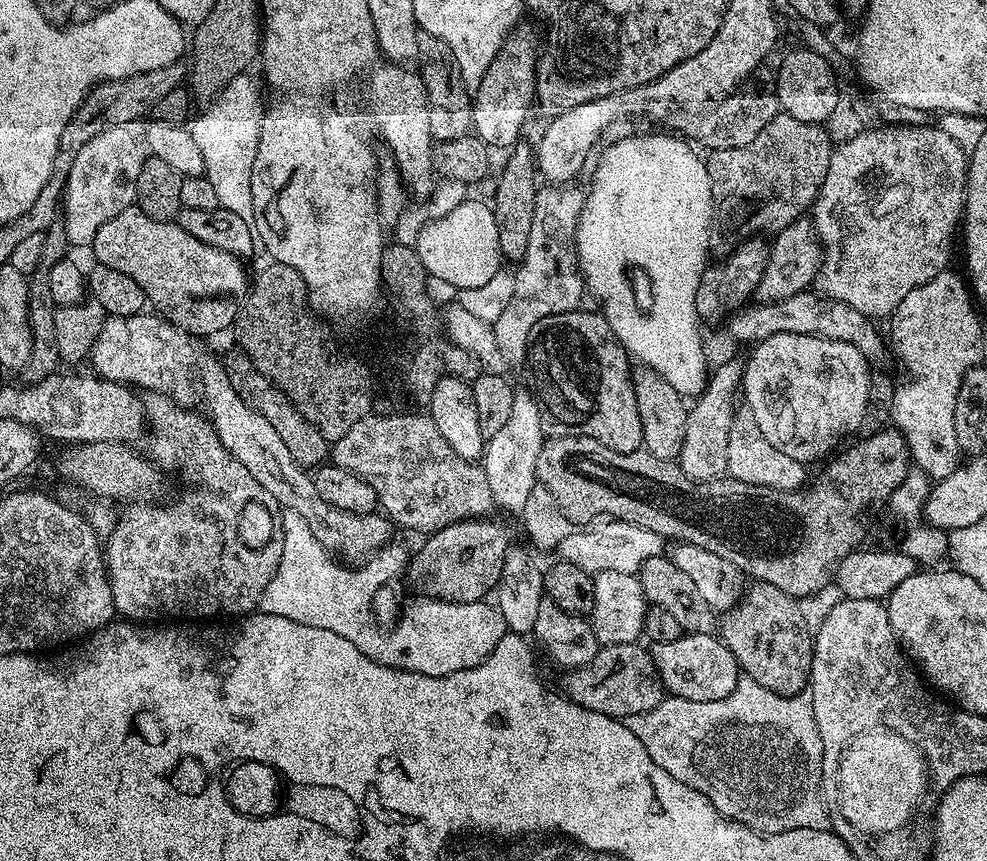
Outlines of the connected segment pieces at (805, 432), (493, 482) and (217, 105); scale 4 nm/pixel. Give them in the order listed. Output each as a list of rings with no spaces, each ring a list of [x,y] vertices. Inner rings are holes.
[[[779,332],[773,336],[767,336],[765,340],[759,341],[755,345],[756,348],[749,358],[748,364],[742,368],[742,393],[744,392],[744,400],[750,410],[754,412],[755,421],[762,434],[771,445],[776,446],[778,450],[782,450],[783,454],[788,454],[792,458],[796,458],[803,462],[816,460],[823,452],[828,452],[847,432],[852,432],[856,427],[865,423],[865,416],[868,410],[868,395],[870,394],[872,376],[868,372],[869,361],[866,357],[855,348],[852,344],[847,344],[842,340],[827,340],[824,336],[807,336],[806,334],[790,334],[789,332]]]
[[[518,386],[513,389],[513,392],[514,410],[502,429],[489,437],[482,457],[482,467],[495,505],[518,514],[524,508],[533,488],[538,484],[537,460],[546,439],[546,426],[541,405],[537,402],[532,390],[526,386],[524,388]],[[518,400],[526,400],[528,406],[518,406]]]
[[[243,72],[238,78],[230,78],[220,95],[190,124],[194,142],[198,142],[198,150],[202,150],[206,177],[218,194],[220,207],[230,214],[238,214],[248,226],[255,225],[256,220],[257,197],[252,191],[252,171],[265,109],[262,96],[260,100],[261,85],[256,85],[250,77],[248,72]]]

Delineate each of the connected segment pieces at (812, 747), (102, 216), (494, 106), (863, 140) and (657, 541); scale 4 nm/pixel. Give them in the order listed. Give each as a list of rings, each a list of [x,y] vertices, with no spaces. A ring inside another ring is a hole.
[[[741,675],[740,681],[736,684],[736,689],[725,700],[690,702],[681,696],[669,695],[646,715],[634,714],[627,717],[626,723],[629,730],[638,738],[638,742],[642,742],[646,746],[650,758],[654,758],[654,762],[658,766],[662,766],[662,770],[666,770],[666,774],[670,774],[678,782],[701,792],[727,820],[736,820],[740,824],[745,824],[748,828],[753,828],[756,832],[764,833],[765,836],[786,830],[798,830],[799,828],[823,832],[829,827],[828,810],[820,786],[820,779],[822,778],[822,738],[818,734],[818,726],[814,718],[814,706],[809,695],[782,696],[780,693],[771,692],[766,686],[754,682],[754,678]]]
[[[128,126],[101,127],[97,136],[90,137],[77,150],[68,168],[62,193],[62,227],[71,247],[73,244],[76,248],[87,249],[94,234],[98,234],[114,214],[122,214],[122,210],[135,205],[138,170],[142,170],[146,152],[141,137],[132,131]]]
[[[517,27],[505,41],[501,52],[496,56],[496,61],[489,66],[483,77],[482,86],[478,89],[478,96],[472,101],[472,132],[479,136],[483,144],[487,144],[492,150],[497,150],[496,148],[511,149],[521,139],[520,131],[523,130],[524,123],[528,120],[528,107],[531,106],[532,99],[536,96],[536,60],[538,64],[536,44],[538,48],[538,40],[532,37],[530,29],[524,27]]]
[[[873,126],[867,131],[850,137],[849,140],[841,143],[833,151],[830,160],[830,170],[826,170],[826,178],[820,187],[820,195],[816,197],[814,213],[820,220],[825,220],[828,224],[840,224],[840,253],[836,256],[836,261],[832,264],[832,272],[825,271],[819,281],[818,288],[825,296],[832,297],[833,300],[841,300],[854,310],[858,310],[863,316],[877,318],[876,316],[887,317],[898,307],[899,303],[915,287],[920,287],[924,283],[930,282],[938,273],[945,271],[949,267],[948,259],[952,256],[952,239],[957,239],[958,225],[966,212],[966,177],[968,175],[969,157],[965,149],[958,141],[943,132],[939,126],[933,128],[880,128]]]
[[[623,522],[604,523],[608,524],[602,525],[601,528],[588,526],[583,530],[573,530],[564,541],[558,544],[559,559],[577,564],[589,574],[602,570],[622,570],[622,574],[636,574],[639,573],[641,564],[665,551],[665,537],[659,536],[654,530]]]

